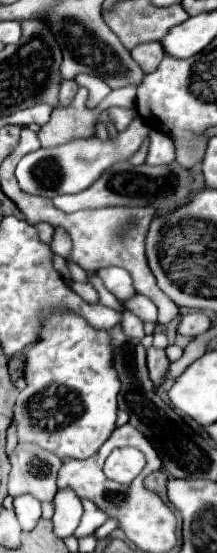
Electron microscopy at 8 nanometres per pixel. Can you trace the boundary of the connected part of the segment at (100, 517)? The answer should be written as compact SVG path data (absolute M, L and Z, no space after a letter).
M83 499L83 509L85 509L85 513L83 513L81 525L79 525L77 531L75 531L77 537L85 537L85 535L93 533L97 527L101 527L101 525L107 521L107 513L101 511L93 501Z

